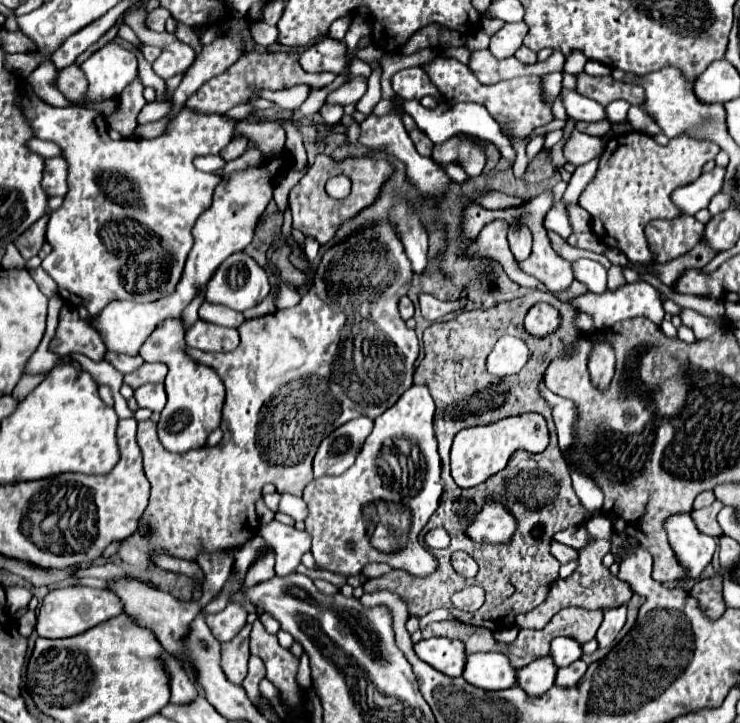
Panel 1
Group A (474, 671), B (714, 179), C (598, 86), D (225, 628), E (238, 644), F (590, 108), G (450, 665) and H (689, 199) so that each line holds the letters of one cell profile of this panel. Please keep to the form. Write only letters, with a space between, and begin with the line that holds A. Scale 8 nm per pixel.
A
B H
C
D
E
F
G

